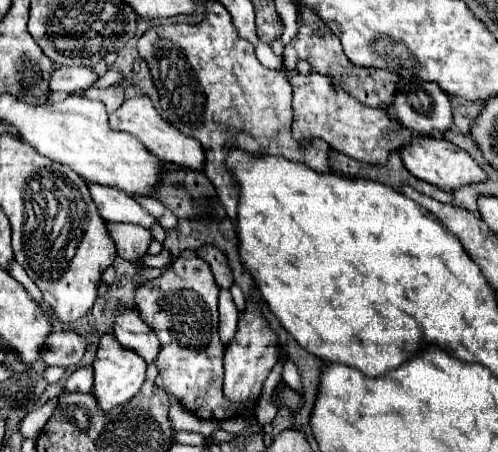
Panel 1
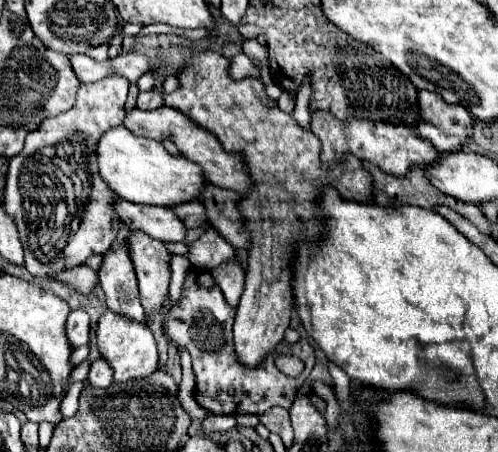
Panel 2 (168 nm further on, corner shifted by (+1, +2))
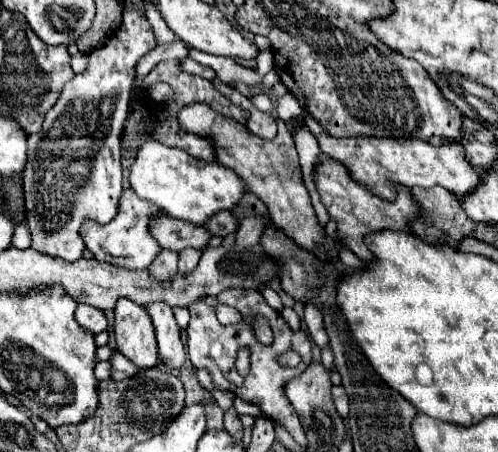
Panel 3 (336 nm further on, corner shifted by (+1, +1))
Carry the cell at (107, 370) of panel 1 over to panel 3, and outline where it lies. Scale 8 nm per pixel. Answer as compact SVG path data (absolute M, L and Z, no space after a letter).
M129 299L117 301L115 307L117 349L141 369L157 365L157 343L151 317L143 305Z

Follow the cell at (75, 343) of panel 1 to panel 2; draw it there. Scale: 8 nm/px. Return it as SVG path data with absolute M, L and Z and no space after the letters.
M81 310L71 312L67 316L65 332L67 332L67 340L73 348L85 346L89 342L89 314L85 314Z

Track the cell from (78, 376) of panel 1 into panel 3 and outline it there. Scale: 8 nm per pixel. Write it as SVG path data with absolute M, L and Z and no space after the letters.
M115 353L111 363L113 363L113 371L111 371L111 379L113 381L121 381L121 379L127 379L127 377L133 377L133 375L137 375L141 371L121 353Z

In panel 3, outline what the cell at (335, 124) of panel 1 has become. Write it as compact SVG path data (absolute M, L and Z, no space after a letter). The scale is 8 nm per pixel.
M329 133L317 135L319 147L325 155L341 161L349 173L353 173L355 181L363 187L375 191L375 195L393 201L397 193L397 185L403 187L421 187L429 189L433 185L441 185L455 195L469 195L481 181L479 173L471 167L465 159L465 151L457 143L445 145L431 145L421 139L375 139L375 137L349 137L349 139L335 139Z

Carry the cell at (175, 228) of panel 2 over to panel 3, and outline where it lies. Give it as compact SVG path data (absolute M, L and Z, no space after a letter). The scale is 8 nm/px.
M161 215L157 221L153 221L151 235L159 241L161 247L177 253L187 247L203 251L209 245L209 239L213 237L205 227L173 219L169 215Z

